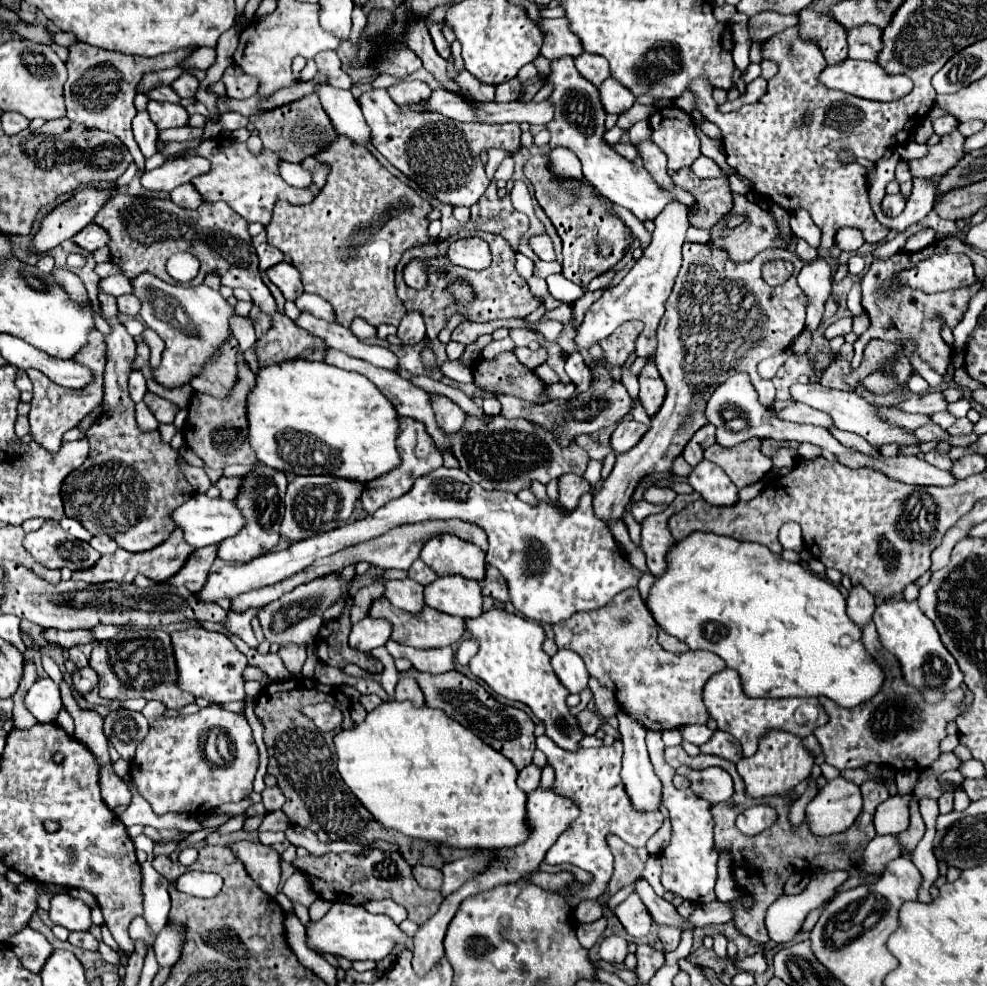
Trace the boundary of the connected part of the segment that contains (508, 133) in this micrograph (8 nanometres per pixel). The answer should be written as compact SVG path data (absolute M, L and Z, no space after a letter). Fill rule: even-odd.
M373 89L361 95L359 105L373 133L375 149L405 177L415 181L433 199L447 205L471 207L489 187L481 151L497 147L515 153L520 145L519 123L457 123L439 113L401 113L385 89Z

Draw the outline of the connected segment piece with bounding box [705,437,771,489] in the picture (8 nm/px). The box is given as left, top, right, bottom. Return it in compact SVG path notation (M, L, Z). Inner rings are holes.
M757 437L735 447L711 445L705 449L705 459L720 466L739 489L757 483L771 469L771 459L762 453Z

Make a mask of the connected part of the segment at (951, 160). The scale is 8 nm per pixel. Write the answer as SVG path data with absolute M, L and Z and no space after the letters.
M953 131L945 137L941 137L941 143L931 147L927 157L907 161L911 175L913 177L931 177L937 173L945 173L963 155L963 141L965 141L965 137L959 131Z

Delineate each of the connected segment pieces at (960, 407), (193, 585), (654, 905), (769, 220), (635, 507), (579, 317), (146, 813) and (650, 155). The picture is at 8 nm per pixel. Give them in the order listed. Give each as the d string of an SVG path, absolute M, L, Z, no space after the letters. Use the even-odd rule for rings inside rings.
M961 397L959 401L955 401L955 403L949 403L949 407L947 407L955 417L965 417L967 415L967 411L971 409L971 403L969 403L969 399L965 399L965 397Z
M217 545L195 549L189 555L189 561L185 561L185 565L173 577L169 577L169 581L165 581L165 583L177 585L177 587L183 585L189 591L199 591L209 575L209 567L215 557L217 557Z
M643 877L635 881L635 893L641 897L641 901L649 909L655 923L665 923L665 925L673 925L673 927L681 927L681 929L689 927L689 923L679 917L679 913L675 911L675 907L671 903L667 903L663 897L655 895L651 885Z
M733 193L733 209L725 217L721 217L721 221L711 229L711 241L707 245L709 249L725 249L727 257L733 261L751 261L757 253L769 247L783 247L783 249L787 247L787 243L777 239L775 219L767 211L763 211L757 203L749 201L747 195L741 195L741 193ZM737 215L743 217L743 223L737 227L727 227L727 221Z
M635 501L635 503L631 503L631 513L633 513L633 517L635 517L635 521L643 521L647 515L651 515L651 513L659 513L659 511L663 511L665 507L655 507L655 505L651 505L651 503L647 503L647 501Z
M583 295L581 299L577 299L573 303L573 315L575 315L575 327L581 325L583 321L583 315L585 315L585 309L589 309L589 305L597 299L597 295Z
M129 773L124 776L123 780L131 789L132 802L131 805L123 811L123 815L119 815L119 819L121 819L127 827L131 827L131 825L139 823L139 825L149 825L149 827L155 827L155 829L167 829L167 827L163 827L165 817L161 817L161 815L157 815L157 817L155 817L155 813L151 811L149 803L147 803L145 799L141 799L141 796L137 793L137 789L135 784L131 781Z
M645 141L641 145L637 145L639 155L643 157L645 169L651 173L651 177L657 181L657 185L661 185L661 189L673 189L673 181L667 173L667 157L665 153L651 141Z

